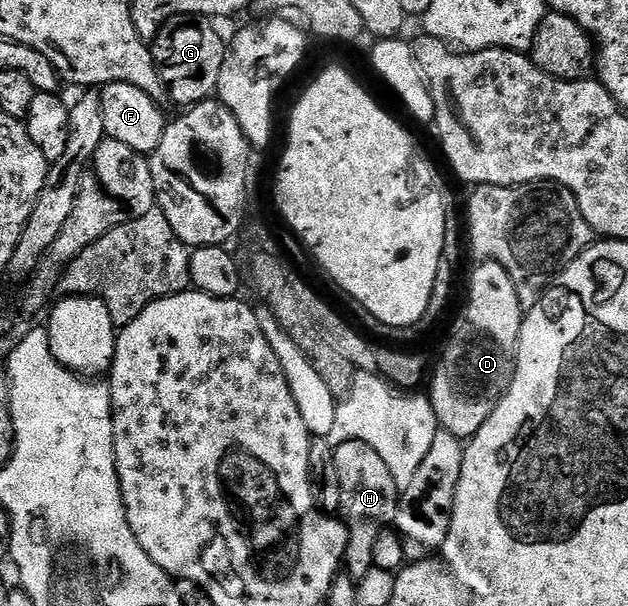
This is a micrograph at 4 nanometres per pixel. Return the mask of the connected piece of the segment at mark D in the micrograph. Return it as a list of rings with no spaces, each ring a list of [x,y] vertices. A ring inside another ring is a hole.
[[[480,260],[478,264],[471,273],[467,306],[448,335],[439,362],[434,362],[429,373],[429,398],[439,428],[461,439],[475,437],[507,394],[515,374],[515,353],[525,316],[509,271],[495,261]]]

